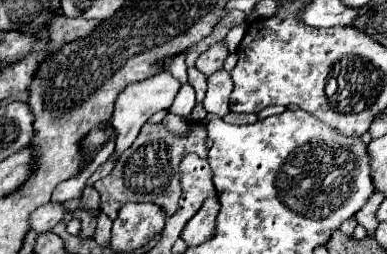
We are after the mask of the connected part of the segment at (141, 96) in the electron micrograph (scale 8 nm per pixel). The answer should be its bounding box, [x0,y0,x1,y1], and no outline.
[112,71,182,157]

